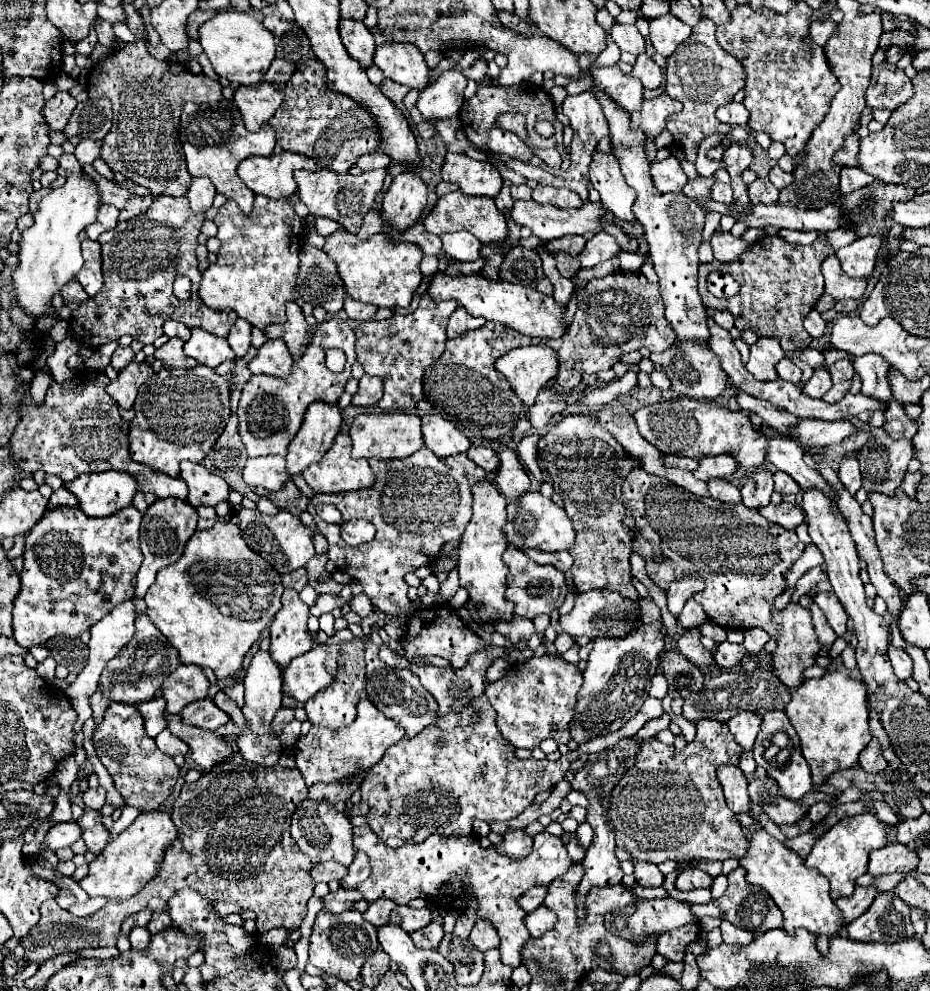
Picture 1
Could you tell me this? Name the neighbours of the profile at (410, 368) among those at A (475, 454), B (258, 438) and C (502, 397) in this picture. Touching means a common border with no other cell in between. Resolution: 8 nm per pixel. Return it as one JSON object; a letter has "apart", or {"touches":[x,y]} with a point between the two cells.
{"A":"apart","B":{"touches":[354,345]},"C":{"touches":[429,365]}}

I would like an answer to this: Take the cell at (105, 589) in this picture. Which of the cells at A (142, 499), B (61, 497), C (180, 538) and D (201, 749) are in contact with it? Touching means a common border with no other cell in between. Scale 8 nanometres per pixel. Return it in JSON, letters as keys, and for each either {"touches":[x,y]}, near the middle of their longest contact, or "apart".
{"A":{"touches":[137,509]},"B":{"touches":[63,505]},"C":{"touches":[140,546]},"D":"apart"}

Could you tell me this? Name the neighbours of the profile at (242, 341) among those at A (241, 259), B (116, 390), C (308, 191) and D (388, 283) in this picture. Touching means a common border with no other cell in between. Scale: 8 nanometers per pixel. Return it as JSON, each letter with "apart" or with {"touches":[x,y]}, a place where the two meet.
{"A":{"touches":[246,320]},"B":"apart","C":"apart","D":"apart"}

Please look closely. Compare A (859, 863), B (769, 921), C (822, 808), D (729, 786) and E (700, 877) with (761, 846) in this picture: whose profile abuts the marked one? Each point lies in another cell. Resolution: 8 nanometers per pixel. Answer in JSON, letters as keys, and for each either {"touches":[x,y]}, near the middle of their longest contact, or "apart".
{"A":{"touches":[823,876]},"B":{"touches":[766,891]},"C":"apart","D":"apart","E":"apart"}

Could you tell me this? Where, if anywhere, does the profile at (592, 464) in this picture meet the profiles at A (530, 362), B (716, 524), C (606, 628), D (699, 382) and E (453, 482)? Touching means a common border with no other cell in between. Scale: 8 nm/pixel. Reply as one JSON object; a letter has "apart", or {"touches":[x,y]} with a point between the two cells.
{"A":"apart","B":{"touches":[625,511]},"C":{"touches":[611,590]},"D":"apart","E":"apart"}

